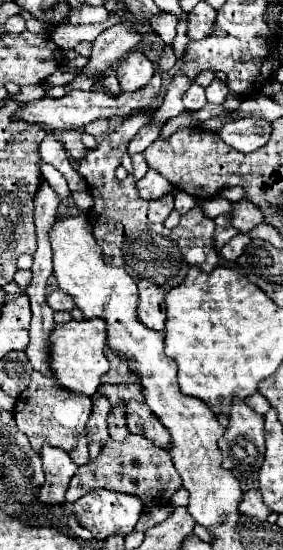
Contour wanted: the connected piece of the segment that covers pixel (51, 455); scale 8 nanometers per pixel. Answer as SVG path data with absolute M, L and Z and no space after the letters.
M42 446L42 448L44 450L40 452L40 458L42 458L42 470L46 474L46 482L40 488L38 500L50 506L62 504L68 482L78 466L70 460L70 456L64 450L58 450L54 446Z

